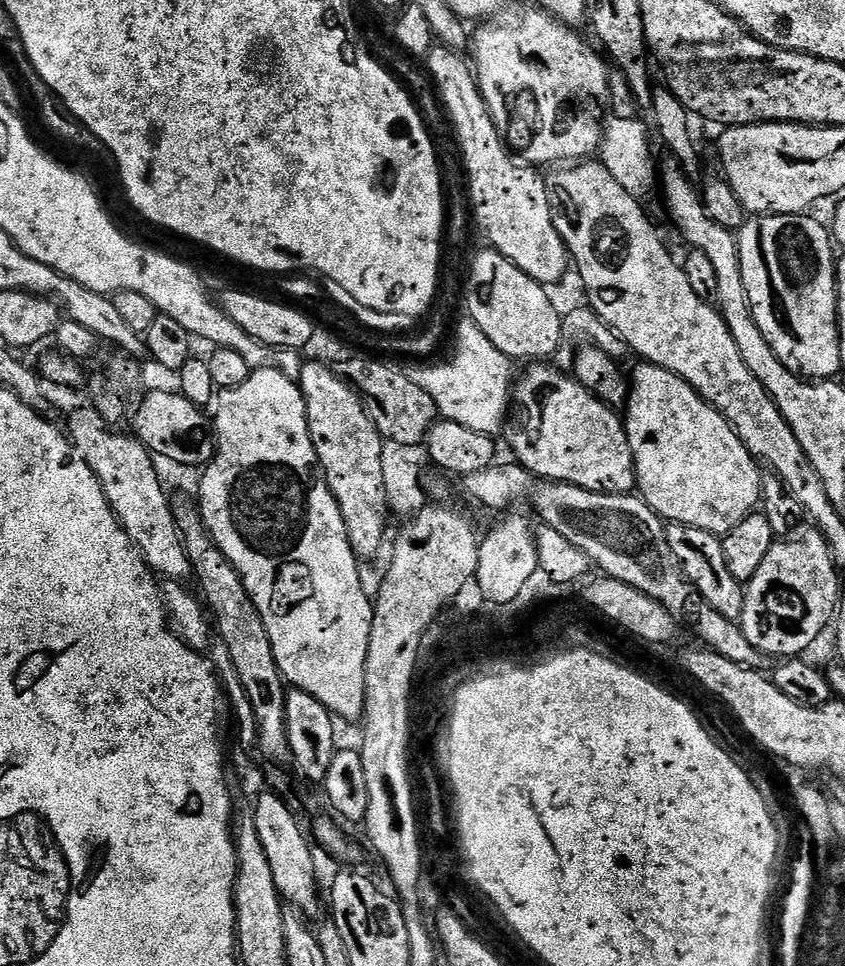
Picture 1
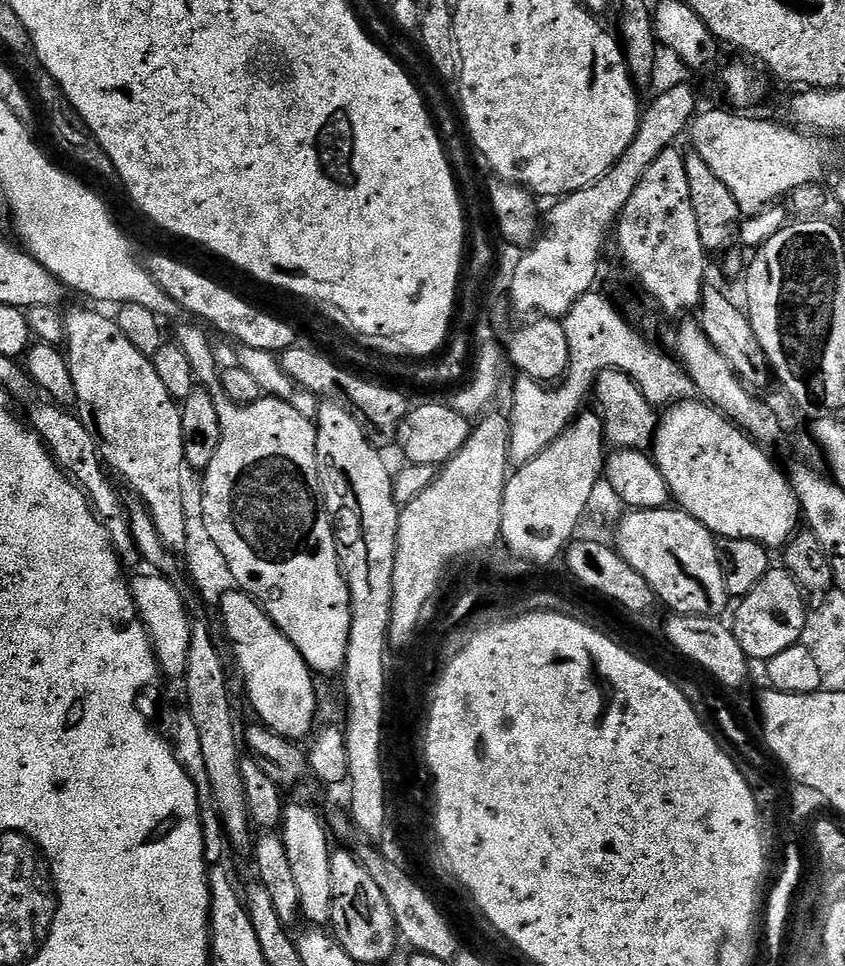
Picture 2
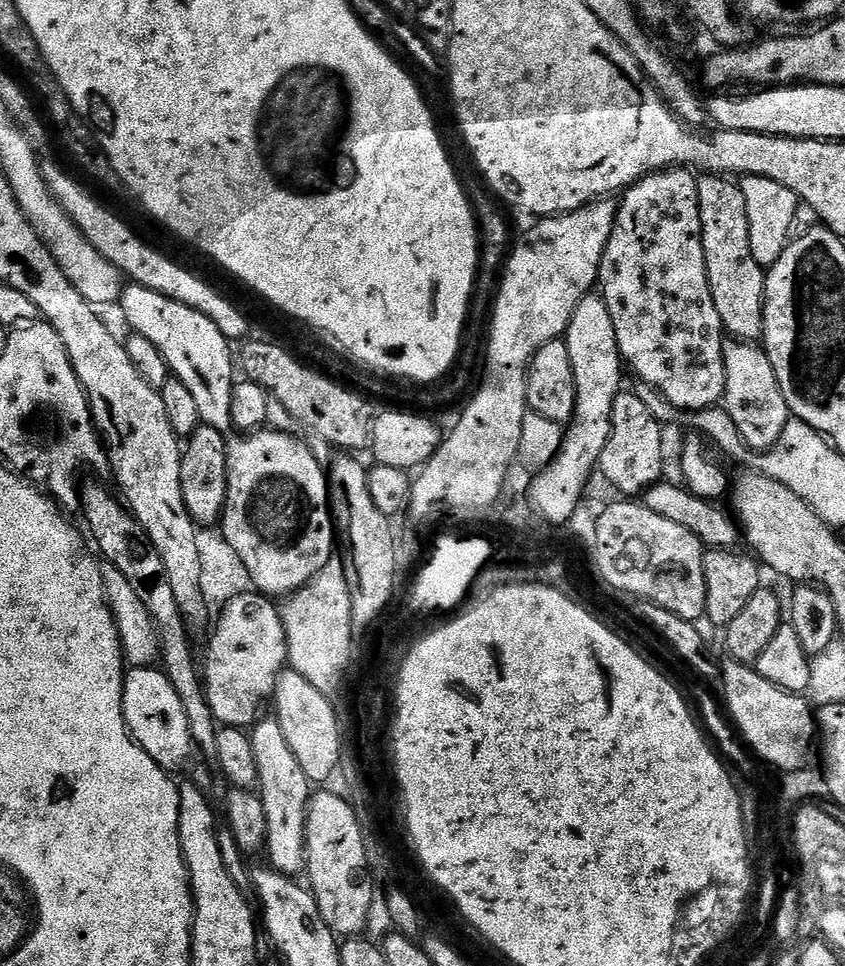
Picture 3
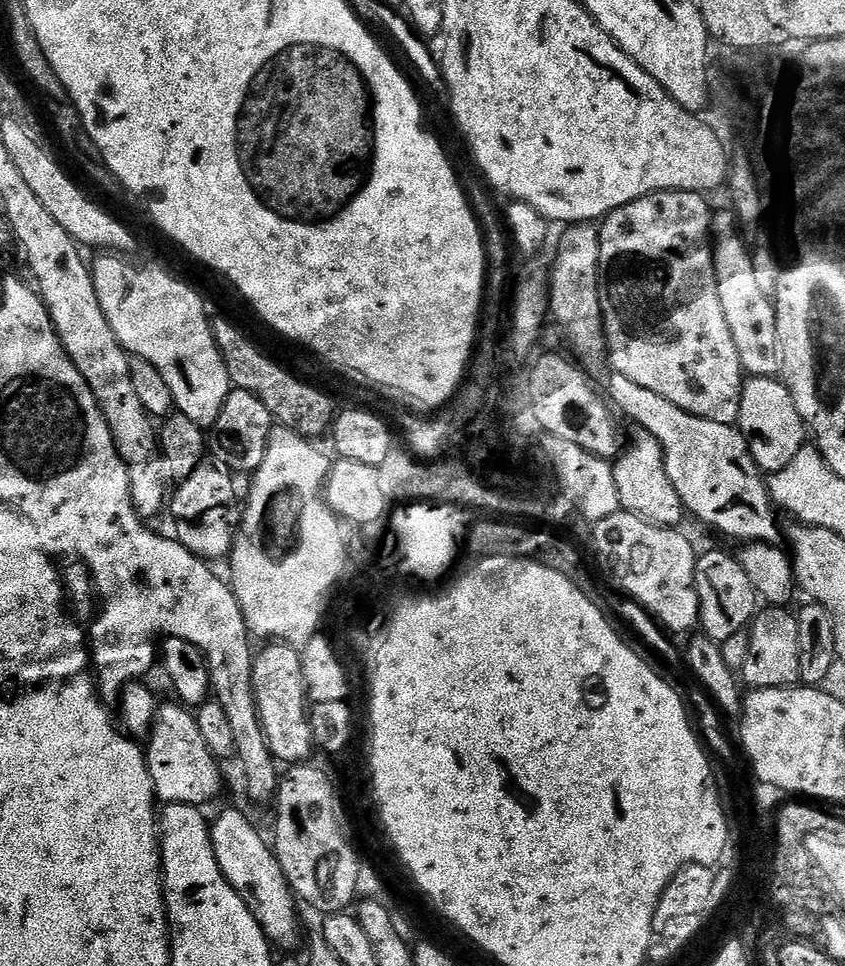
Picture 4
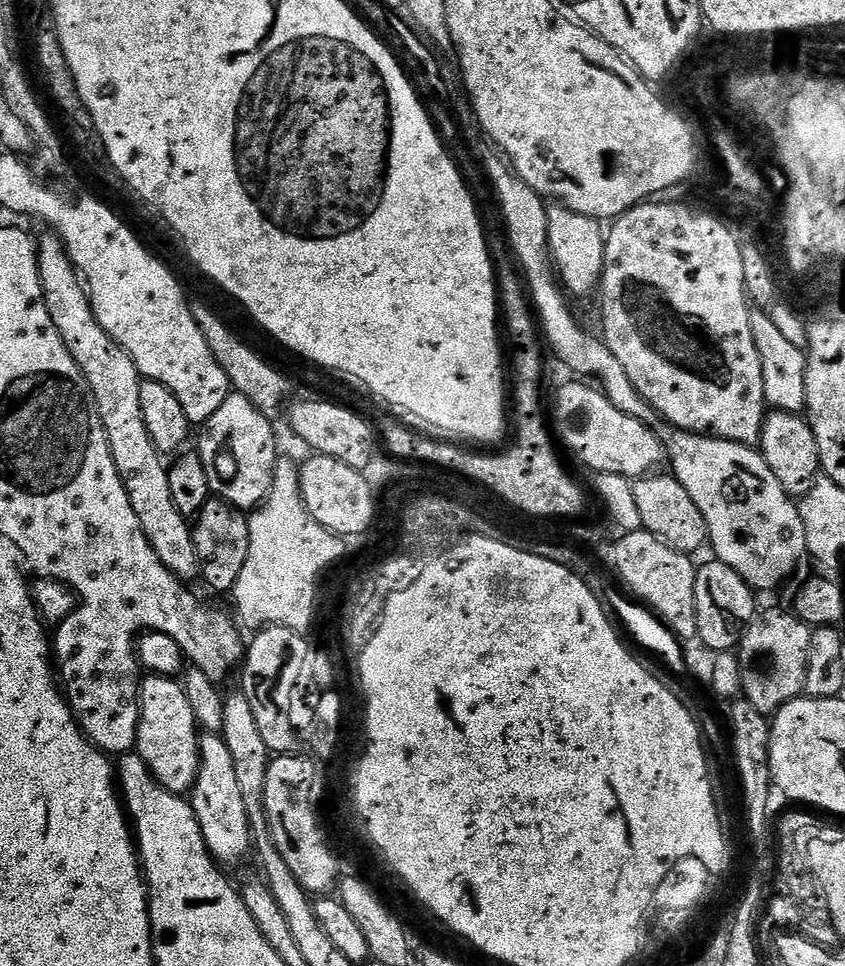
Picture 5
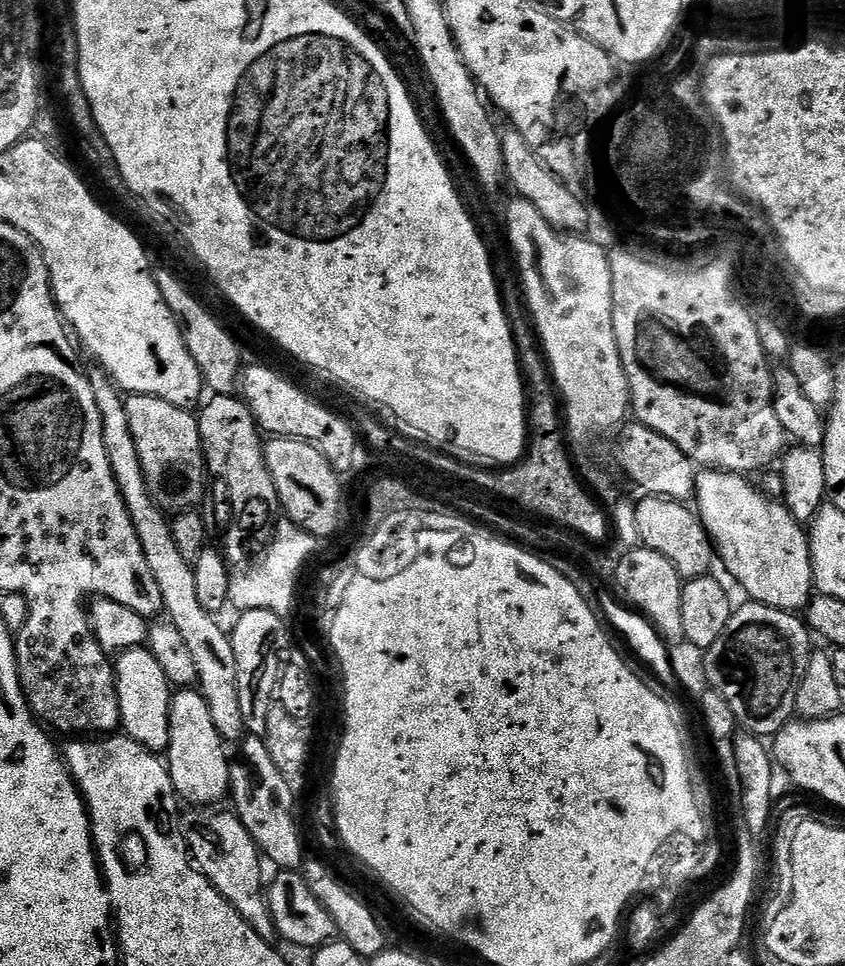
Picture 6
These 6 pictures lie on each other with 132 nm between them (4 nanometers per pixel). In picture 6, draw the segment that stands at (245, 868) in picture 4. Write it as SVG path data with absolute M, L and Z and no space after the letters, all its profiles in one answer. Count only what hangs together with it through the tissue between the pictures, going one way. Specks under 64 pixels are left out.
M195 687L173 691L170 706L170 742L166 753L168 773L176 788L177 797L181 801L189 800L196 806L216 806L220 799L229 795L232 787L232 764L224 753L226 741L218 734L218 726L214 726L214 717L210 714L210 706L206 706L206 698Z

